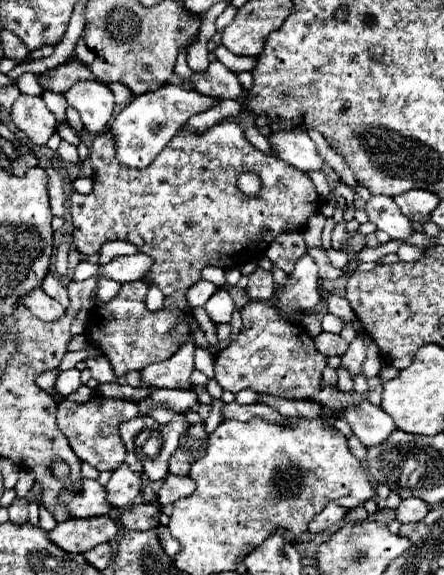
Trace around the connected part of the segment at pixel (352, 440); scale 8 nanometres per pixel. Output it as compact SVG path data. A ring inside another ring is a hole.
M349 435L347 445L349 445L349 451L351 451L359 461L365 461L365 457L367 457L367 449L365 449L365 445L363 445L355 435Z

